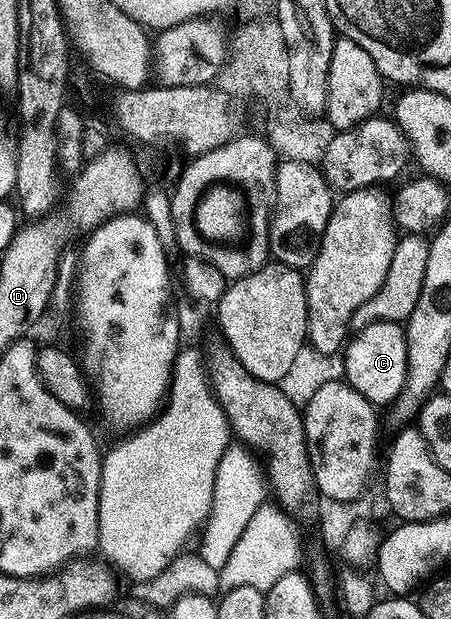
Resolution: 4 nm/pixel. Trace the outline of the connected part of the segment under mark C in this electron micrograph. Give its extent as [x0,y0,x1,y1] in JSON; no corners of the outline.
[342,321,408,406]

